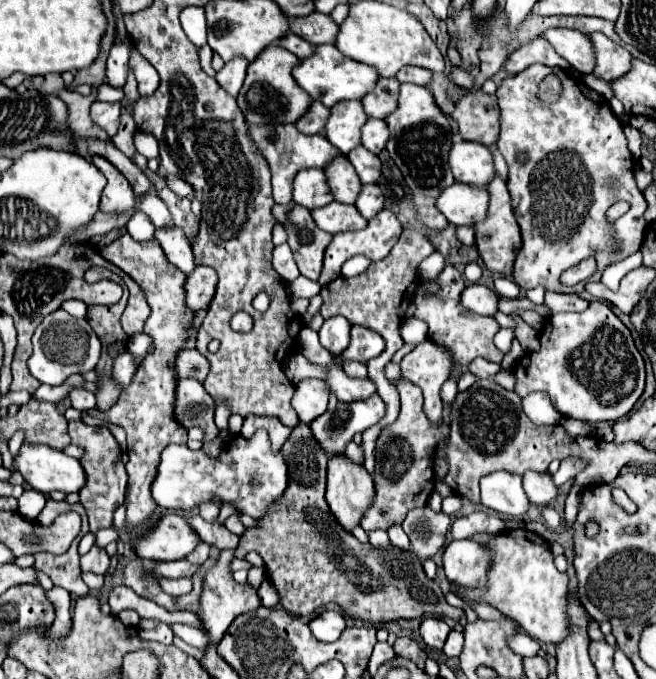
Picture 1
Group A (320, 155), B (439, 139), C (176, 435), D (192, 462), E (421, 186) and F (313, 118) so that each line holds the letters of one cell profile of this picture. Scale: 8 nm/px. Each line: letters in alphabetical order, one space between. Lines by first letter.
A
B E
C
D
F

